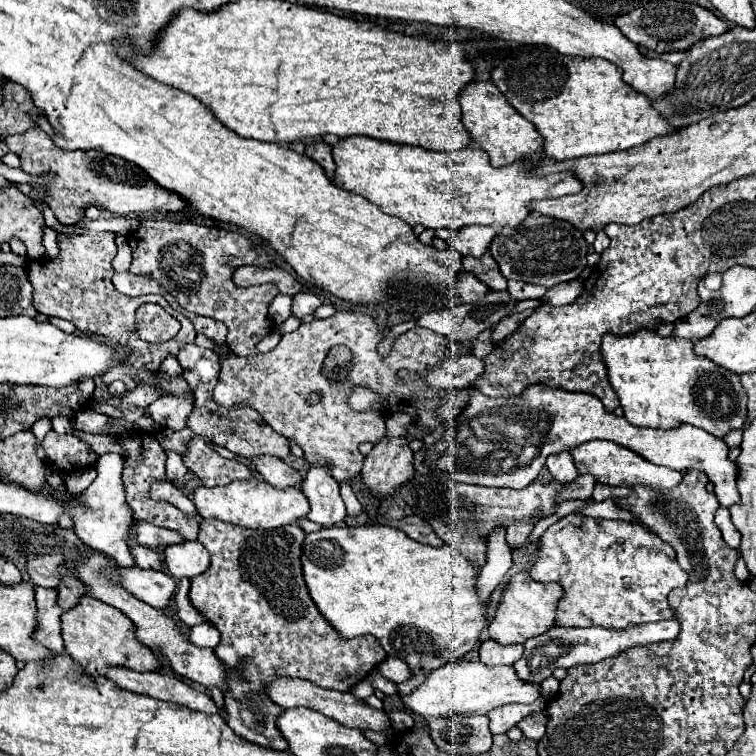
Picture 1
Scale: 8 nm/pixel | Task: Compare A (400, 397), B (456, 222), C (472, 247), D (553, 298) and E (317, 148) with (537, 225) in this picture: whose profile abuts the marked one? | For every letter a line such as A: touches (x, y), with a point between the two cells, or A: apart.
A: apart
B: touches (516, 225)
C: touches (492, 239)
D: touches (563, 282)
E: apart

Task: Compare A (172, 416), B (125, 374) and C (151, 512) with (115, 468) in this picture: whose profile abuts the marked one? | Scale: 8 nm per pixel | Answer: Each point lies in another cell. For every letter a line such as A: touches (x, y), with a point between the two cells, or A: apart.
A: apart
B: apart
C: touches (124, 489)

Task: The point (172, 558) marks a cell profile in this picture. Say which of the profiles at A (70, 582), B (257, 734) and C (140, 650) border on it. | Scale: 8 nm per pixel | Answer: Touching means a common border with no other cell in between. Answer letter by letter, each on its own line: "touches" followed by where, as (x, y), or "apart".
A: apart
B: touches (209, 558)
C: apart

